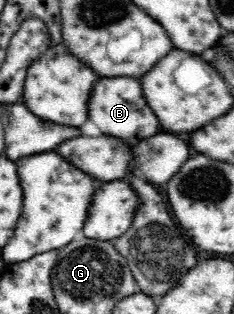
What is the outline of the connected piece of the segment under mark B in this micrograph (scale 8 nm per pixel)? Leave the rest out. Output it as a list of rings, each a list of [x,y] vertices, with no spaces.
[[[121,76],[121,78],[99,78],[97,84],[93,86],[93,96],[89,98],[89,118],[95,122],[103,134],[107,136],[117,136],[125,140],[127,144],[137,144],[143,138],[155,136],[161,132],[161,126],[147,106],[143,92],[141,92],[141,82]]]

